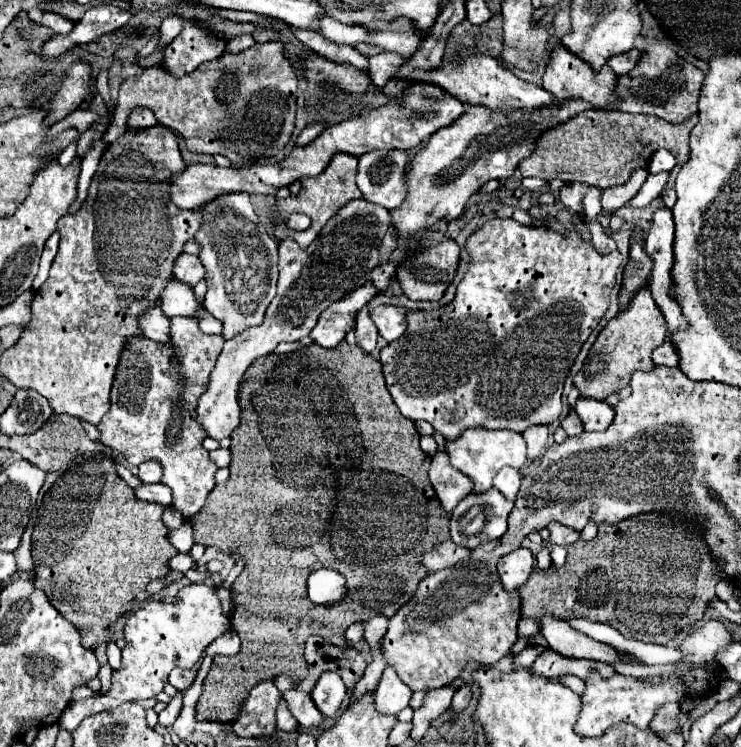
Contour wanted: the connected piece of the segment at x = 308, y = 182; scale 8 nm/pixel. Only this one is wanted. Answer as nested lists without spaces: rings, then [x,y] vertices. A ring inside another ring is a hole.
[[[347,153],[337,155],[337,157],[333,157],[333,161],[329,163],[329,167],[327,167],[321,175],[303,179],[303,181],[301,181],[301,187],[303,187],[303,189],[301,189],[297,195],[291,195],[291,197],[287,197],[287,199],[283,199],[283,201],[275,201],[275,203],[271,205],[271,211],[273,211],[273,225],[275,225],[275,235],[277,235],[277,239],[281,241],[281,239],[285,239],[285,237],[293,237],[299,245],[309,245],[309,243],[317,237],[317,233],[321,231],[321,227],[323,227],[347,201],[361,197],[361,191],[357,189],[357,183],[355,183],[355,171],[357,171],[357,159],[355,159],[355,157],[349,157]],[[291,213],[303,213],[303,215],[311,217],[311,219],[313,219],[311,227],[309,227],[307,231],[301,231],[301,233],[289,231],[289,229],[285,227],[285,219],[287,219]]]

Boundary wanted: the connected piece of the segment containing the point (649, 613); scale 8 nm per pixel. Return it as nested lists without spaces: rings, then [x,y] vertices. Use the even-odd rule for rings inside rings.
[[[641,515],[617,525],[601,525],[593,541],[577,539],[567,547],[567,563],[561,569],[535,569],[527,583],[519,587],[519,595],[523,607],[521,613],[525,617],[533,617],[537,621],[545,613],[551,613],[555,619],[581,617],[607,623],[629,639],[665,645],[673,641],[679,631],[701,621],[707,605],[715,599],[717,583],[719,573],[703,541],[703,529],[689,527],[671,517]]]

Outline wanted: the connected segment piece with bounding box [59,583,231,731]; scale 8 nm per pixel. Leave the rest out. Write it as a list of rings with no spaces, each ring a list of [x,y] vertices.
[[[205,583],[189,585],[177,593],[177,599],[179,601],[175,605],[147,601],[141,609],[127,615],[123,631],[127,641],[127,647],[123,649],[123,669],[113,673],[111,691],[107,695],[71,703],[59,721],[63,729],[75,731],[85,717],[111,711],[125,701],[143,701],[155,697],[163,691],[167,677],[175,667],[191,669],[195,663],[199,663],[205,647],[231,629],[229,617],[225,617],[221,611],[221,599],[215,595],[215,587]]]

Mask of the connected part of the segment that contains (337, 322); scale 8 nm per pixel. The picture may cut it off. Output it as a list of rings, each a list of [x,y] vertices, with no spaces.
[[[363,285],[355,289],[349,297],[337,301],[337,307],[329,307],[321,313],[315,329],[311,331],[311,339],[325,349],[337,347],[345,341],[345,335],[355,329],[357,313],[373,299],[373,285]]]

